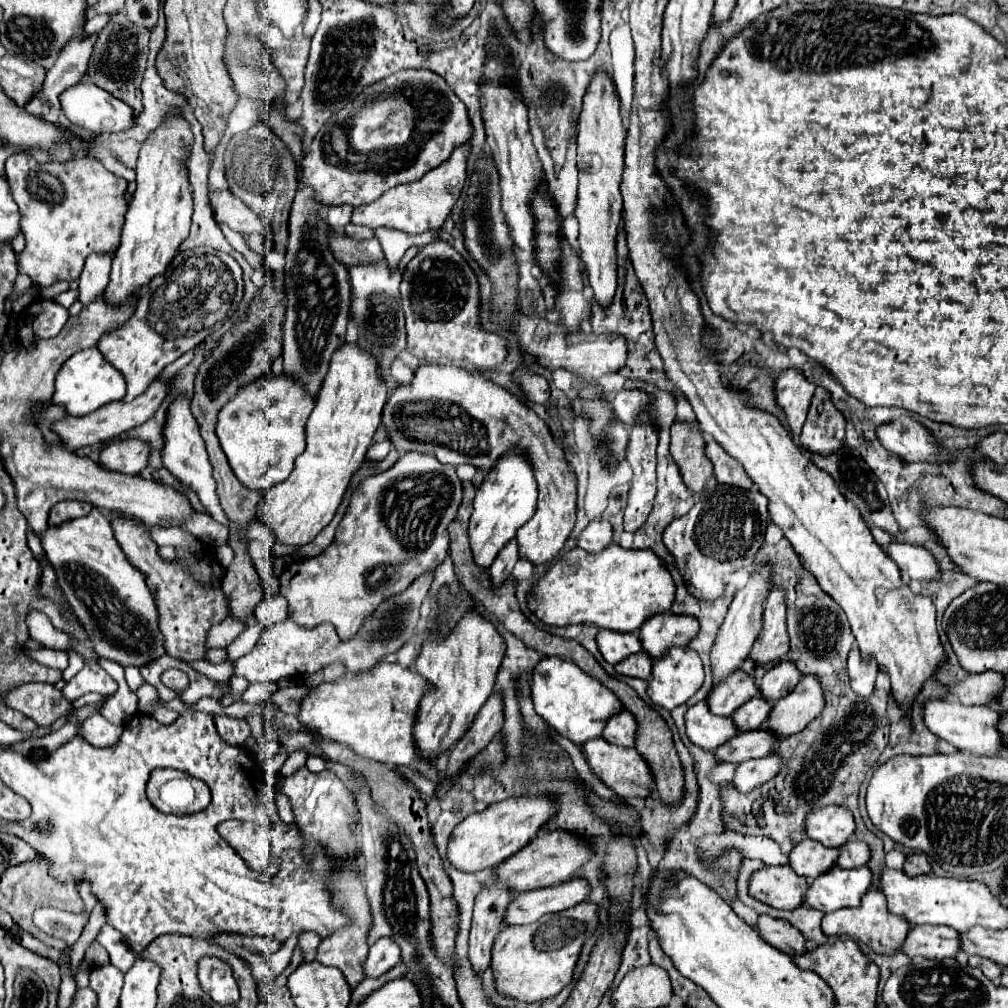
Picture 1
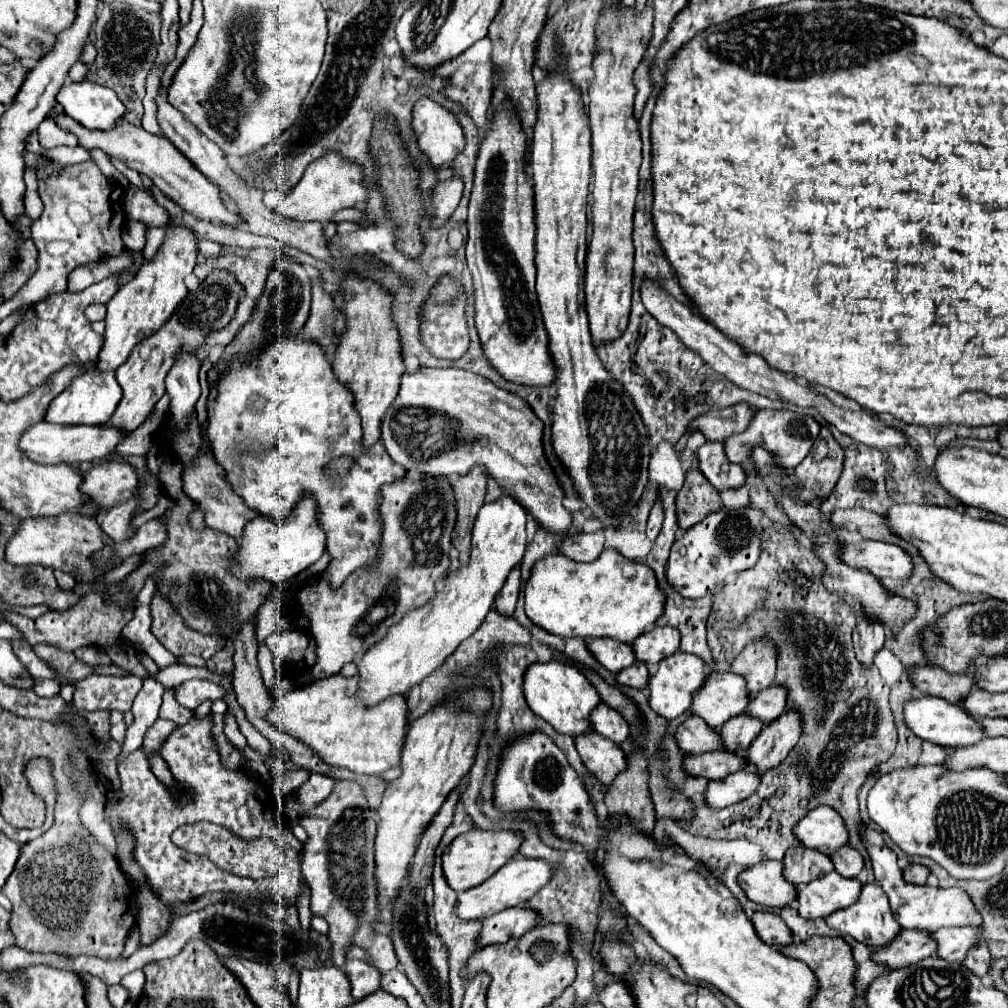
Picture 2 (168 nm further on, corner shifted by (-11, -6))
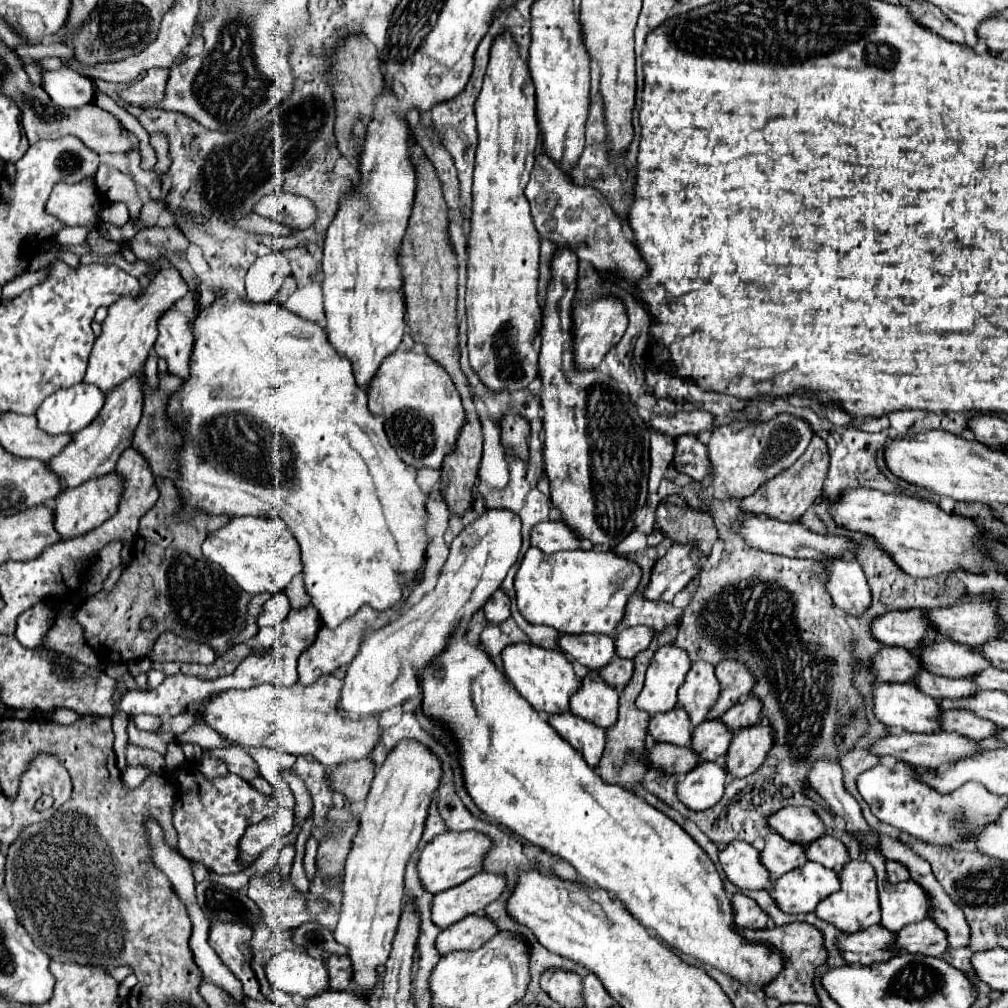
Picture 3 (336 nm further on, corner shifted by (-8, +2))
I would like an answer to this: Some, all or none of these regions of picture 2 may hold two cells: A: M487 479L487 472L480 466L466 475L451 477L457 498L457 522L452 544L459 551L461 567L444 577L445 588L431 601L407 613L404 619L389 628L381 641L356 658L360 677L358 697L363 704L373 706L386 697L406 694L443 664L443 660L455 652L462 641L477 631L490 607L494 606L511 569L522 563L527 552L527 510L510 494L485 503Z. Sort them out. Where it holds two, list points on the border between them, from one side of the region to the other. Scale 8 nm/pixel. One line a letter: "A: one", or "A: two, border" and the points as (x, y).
A: two, border (483, 501), (474, 518), (468, 561), (461, 566)

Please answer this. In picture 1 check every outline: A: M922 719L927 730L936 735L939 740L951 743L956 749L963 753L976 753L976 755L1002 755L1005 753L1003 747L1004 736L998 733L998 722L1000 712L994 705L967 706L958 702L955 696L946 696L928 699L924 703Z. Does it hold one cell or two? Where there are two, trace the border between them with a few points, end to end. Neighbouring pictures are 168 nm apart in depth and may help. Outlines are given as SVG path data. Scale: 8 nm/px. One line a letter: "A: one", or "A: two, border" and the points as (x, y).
A: one

